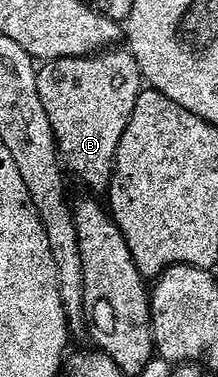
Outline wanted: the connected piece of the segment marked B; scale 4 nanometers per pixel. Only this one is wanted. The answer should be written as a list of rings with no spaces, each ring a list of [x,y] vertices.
[[[105,49],[95,55],[58,57],[39,64],[36,80],[38,98],[42,100],[42,109],[46,109],[46,117],[50,117],[50,129],[56,138],[56,150],[60,153],[63,166],[71,174],[73,171],[90,190],[107,192],[118,141],[122,141],[122,133],[134,113],[134,101],[138,101],[138,93],[142,90],[142,76],[134,57],[126,49]]]

